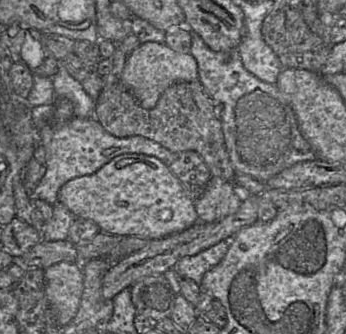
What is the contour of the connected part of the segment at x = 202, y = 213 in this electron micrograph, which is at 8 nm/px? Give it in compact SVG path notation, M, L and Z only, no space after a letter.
M212 176L202 195L195 200L198 221L215 222L236 213L243 200L234 183Z

